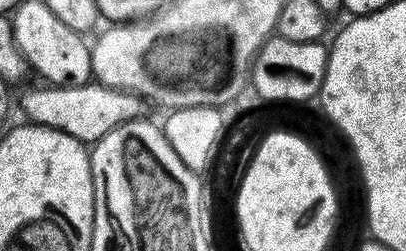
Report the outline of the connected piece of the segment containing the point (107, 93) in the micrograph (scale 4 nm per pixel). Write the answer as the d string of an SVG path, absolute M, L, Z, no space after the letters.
M98 81L78 85L39 85L20 97L19 103L32 124L52 127L69 133L84 145L94 145L117 125L128 123L144 114L144 100L129 91L105 87Z

